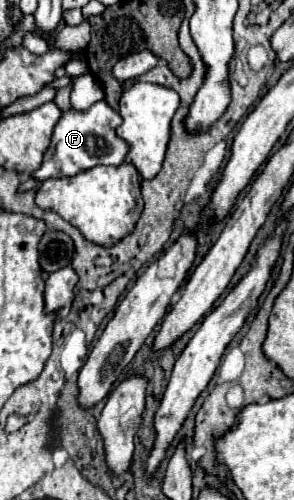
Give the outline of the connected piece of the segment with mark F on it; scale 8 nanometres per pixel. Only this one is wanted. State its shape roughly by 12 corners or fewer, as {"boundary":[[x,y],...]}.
{"boundary":[[104,100],[66,110],[38,182],[98,164],[118,166],[128,144]]}

